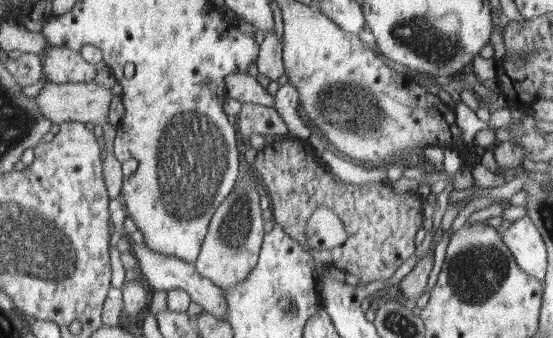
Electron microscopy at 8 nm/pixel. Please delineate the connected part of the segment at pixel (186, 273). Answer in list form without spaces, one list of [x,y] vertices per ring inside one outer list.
[[[145,242],[134,244],[133,249],[136,257],[140,260],[143,282],[150,290],[166,292],[171,289],[185,290],[190,295],[190,299],[203,307],[205,312],[221,320],[228,321],[228,303],[224,296],[224,290],[207,279],[206,276],[199,275],[199,271],[196,270],[193,263],[183,261],[173,255],[157,253],[147,247]]]

